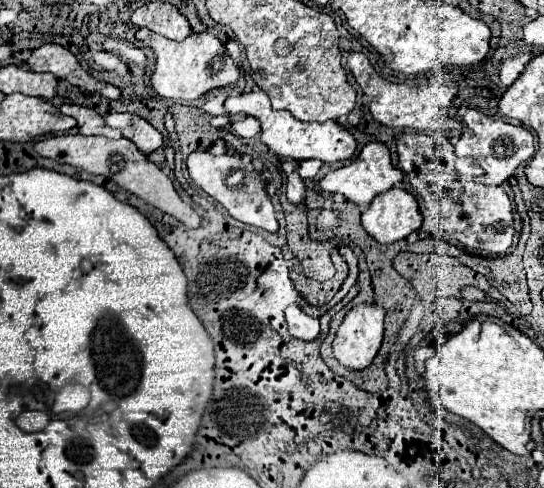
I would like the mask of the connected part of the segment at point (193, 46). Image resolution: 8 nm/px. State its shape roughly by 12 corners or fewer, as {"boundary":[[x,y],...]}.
{"boundary":[[139,29],[161,97],[195,101],[239,79],[207,31],[179,43]]}

